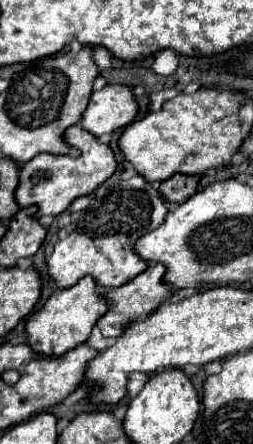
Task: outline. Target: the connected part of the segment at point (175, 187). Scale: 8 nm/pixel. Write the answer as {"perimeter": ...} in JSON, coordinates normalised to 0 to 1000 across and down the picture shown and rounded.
{"perimeter":[[[680,394],[672,403],[640,408],[625,430],[648,453],[688,453],[688,457],[727,457],[759,435],[783,426],[783,394]]]}

